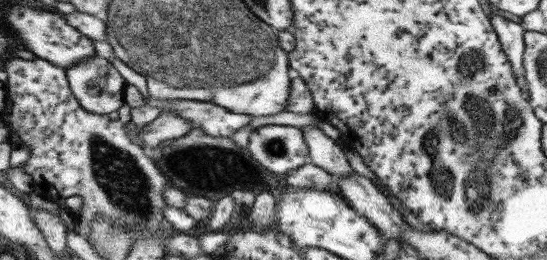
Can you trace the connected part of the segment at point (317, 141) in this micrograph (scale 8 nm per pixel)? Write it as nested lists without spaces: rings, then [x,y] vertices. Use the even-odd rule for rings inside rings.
[[[307,126],[304,129],[307,143],[311,148],[311,161],[324,167],[335,177],[348,178],[357,174],[351,167],[345,151],[318,126]]]

